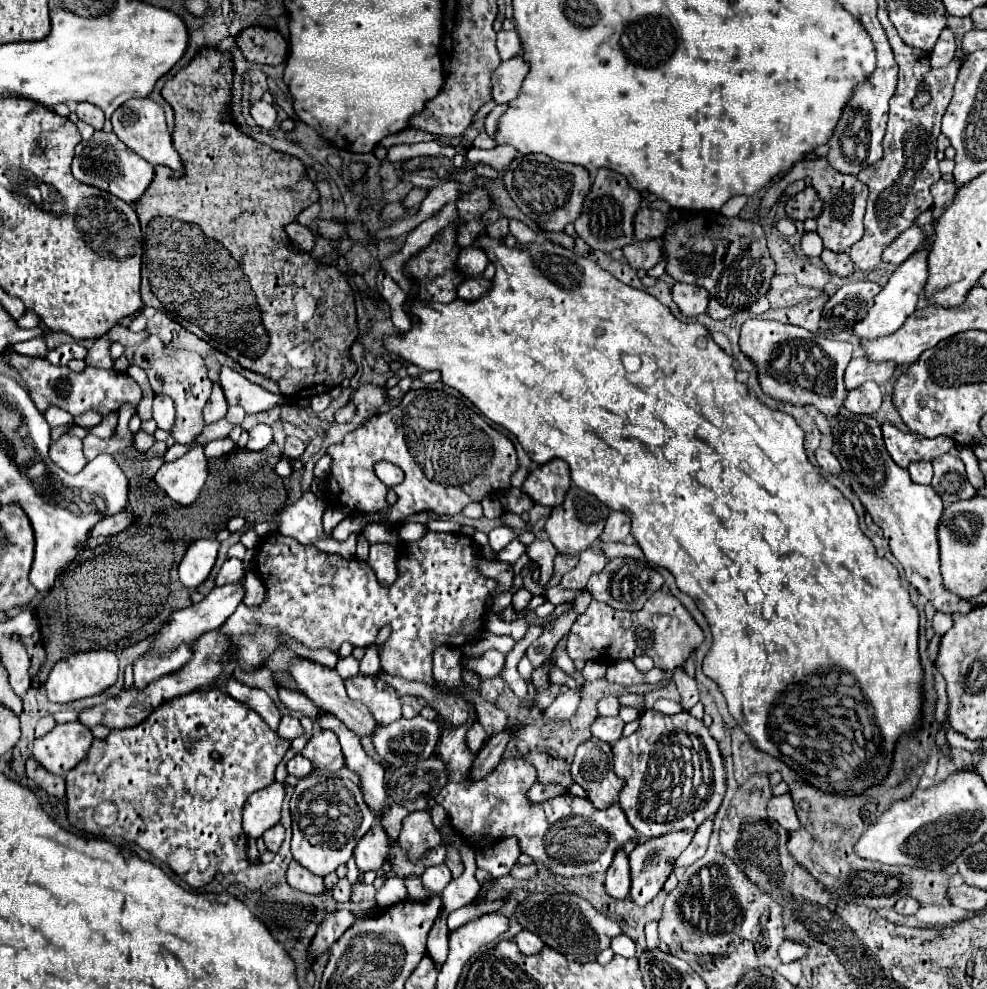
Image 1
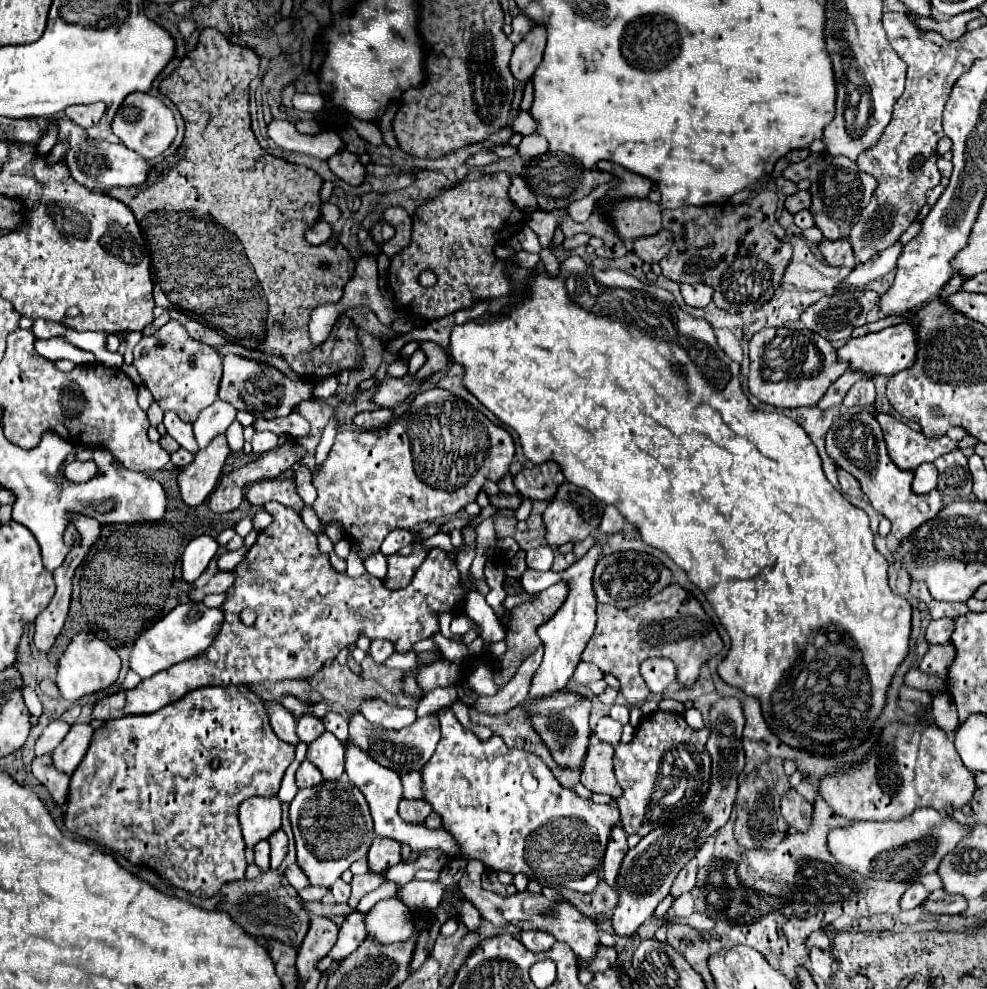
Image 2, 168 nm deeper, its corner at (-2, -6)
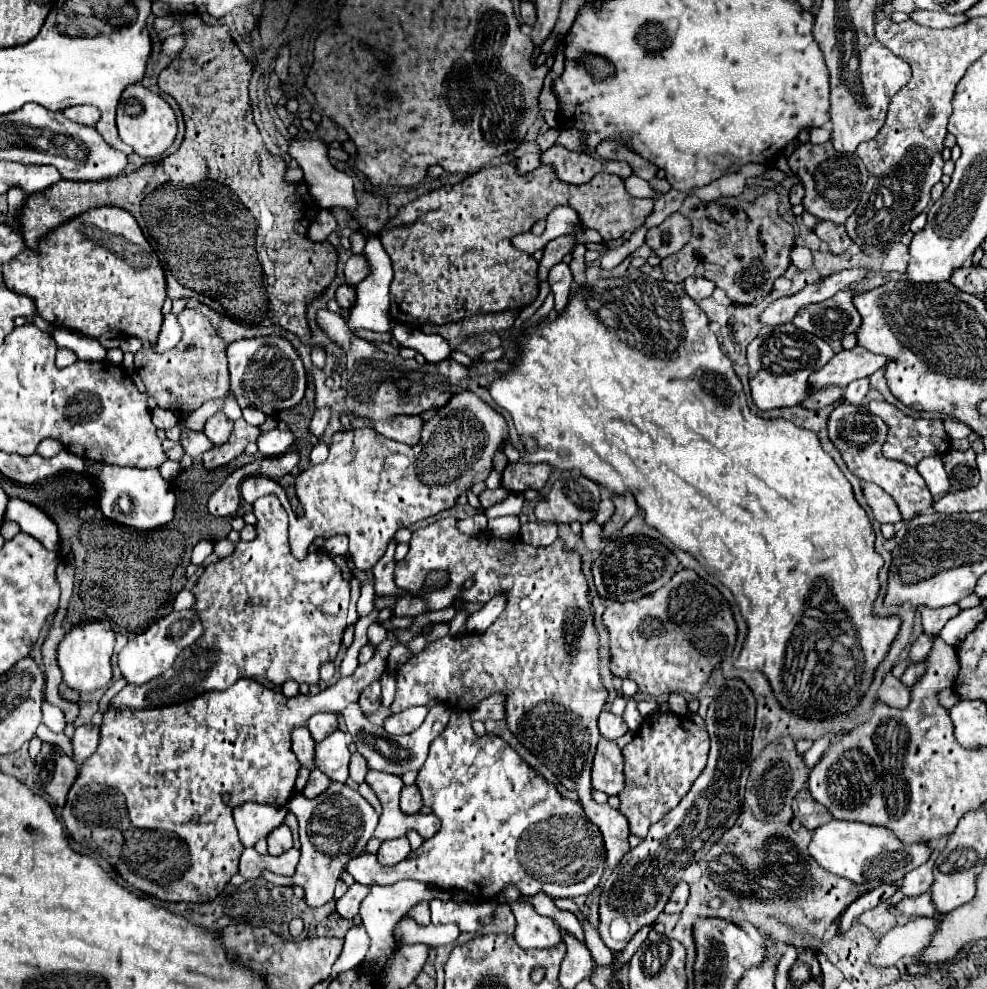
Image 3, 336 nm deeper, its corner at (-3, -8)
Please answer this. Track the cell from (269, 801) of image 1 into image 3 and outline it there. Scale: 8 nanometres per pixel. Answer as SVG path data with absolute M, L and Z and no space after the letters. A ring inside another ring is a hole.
M243 803L233 807L233 819L239 831L239 839L245 847L253 847L261 837L267 837L275 827L283 823L287 815L285 807Z

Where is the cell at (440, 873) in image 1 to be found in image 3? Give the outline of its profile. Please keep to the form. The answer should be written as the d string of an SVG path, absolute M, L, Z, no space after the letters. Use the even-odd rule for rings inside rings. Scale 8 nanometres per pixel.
M397 881L393 885L371 885L369 887L369 893L367 897L361 901L361 909L359 909L359 915L361 919L365 921L365 931L371 939L371 945L369 945L369 951L361 963L363 971L367 973L379 973L383 967L385 967L385 961L393 955L395 951L395 943L393 943L393 931L395 931L395 925L399 923L399 919L413 907L417 905L419 901L431 901L431 897L439 897L443 901L449 901L451 895L449 891L441 891L441 889L435 889L433 885L423 885L419 881Z

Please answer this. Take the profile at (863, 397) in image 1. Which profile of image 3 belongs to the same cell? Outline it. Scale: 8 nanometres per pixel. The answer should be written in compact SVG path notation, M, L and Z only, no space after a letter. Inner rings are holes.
M857 379L845 387L845 401L857 405L863 401L867 391L869 391L869 379Z

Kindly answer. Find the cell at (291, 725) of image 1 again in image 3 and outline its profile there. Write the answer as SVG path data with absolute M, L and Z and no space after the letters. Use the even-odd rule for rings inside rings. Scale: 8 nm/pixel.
M317 713L307 721L307 727L313 739L319 743L337 729L337 715L335 713Z

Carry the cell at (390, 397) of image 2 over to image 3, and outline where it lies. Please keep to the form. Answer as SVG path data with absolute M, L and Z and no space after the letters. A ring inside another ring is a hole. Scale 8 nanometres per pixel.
M327 309L317 311L317 325L325 335L347 353L347 407L355 417L371 421L383 421L397 415L421 415L431 409L447 405L457 391L461 379L469 377L469 369L451 357L439 363L417 363L415 359L403 359L401 355L389 355L375 343L359 339L349 331L345 319L339 313Z

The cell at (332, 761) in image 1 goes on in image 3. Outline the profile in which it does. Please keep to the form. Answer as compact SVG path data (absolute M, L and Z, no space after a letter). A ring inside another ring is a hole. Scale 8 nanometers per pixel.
M335 731L327 739L317 743L315 755L317 755L315 757L317 767L331 781L345 783L349 779L349 757L351 757L351 751L347 747L343 731Z

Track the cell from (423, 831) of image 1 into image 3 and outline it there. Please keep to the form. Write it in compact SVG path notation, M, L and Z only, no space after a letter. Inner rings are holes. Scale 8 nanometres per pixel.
M405 785L401 791L401 809L403 813L417 813L423 807L421 797L419 797L419 787L413 785Z

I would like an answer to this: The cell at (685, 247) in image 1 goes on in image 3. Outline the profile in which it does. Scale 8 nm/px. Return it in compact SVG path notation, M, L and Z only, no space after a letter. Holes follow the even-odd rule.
M767 191L767 195L759 197L755 203L745 203L735 197L719 197L715 201L701 201L697 197L687 197L681 205L681 213L687 215L693 223L693 237L691 241L679 251L673 253L665 259L661 259L661 271L667 281L681 283L683 277L687 275L701 275L713 281L719 289L727 293L731 303L747 305L757 299L761 299L765 293L771 291L773 281L781 275L785 275L791 259L791 249L793 249L793 227L783 221L777 213L777 193Z

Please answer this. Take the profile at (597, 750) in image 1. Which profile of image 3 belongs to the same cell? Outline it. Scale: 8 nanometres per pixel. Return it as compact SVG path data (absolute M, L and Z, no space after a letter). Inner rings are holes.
M599 739L595 761L593 761L593 789L607 795L619 795L625 787L623 777L623 755L617 743Z

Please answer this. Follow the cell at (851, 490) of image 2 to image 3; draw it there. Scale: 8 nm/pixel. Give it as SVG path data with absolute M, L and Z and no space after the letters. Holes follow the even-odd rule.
M863 483L863 493L867 499L867 505L873 509L873 515L879 523L901 523L901 513L895 505L895 501L877 485L873 483Z

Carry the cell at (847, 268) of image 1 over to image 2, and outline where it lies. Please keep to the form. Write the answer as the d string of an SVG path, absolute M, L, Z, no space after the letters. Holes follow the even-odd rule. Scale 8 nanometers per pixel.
M822 239L822 241L818 243L818 249L820 249L820 253L824 255L826 263L832 265L832 267L852 269L852 267L856 265L856 259L854 259L854 253L852 253L852 247L850 247L848 239L840 239L840 241Z

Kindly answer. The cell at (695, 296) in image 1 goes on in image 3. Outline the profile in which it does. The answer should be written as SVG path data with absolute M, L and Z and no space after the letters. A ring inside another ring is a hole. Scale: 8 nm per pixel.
M687 277L683 281L683 285L685 285L687 295L691 299L695 299L695 301L701 301L701 299L711 297L711 293L715 289L715 283L713 281L707 281L705 277Z

